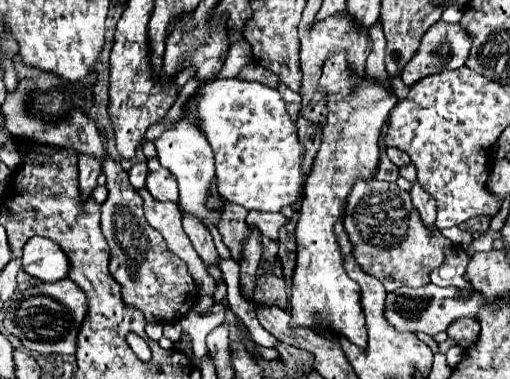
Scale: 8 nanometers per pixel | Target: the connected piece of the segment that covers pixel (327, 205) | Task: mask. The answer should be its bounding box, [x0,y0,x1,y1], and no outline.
[291,53,397,345]

